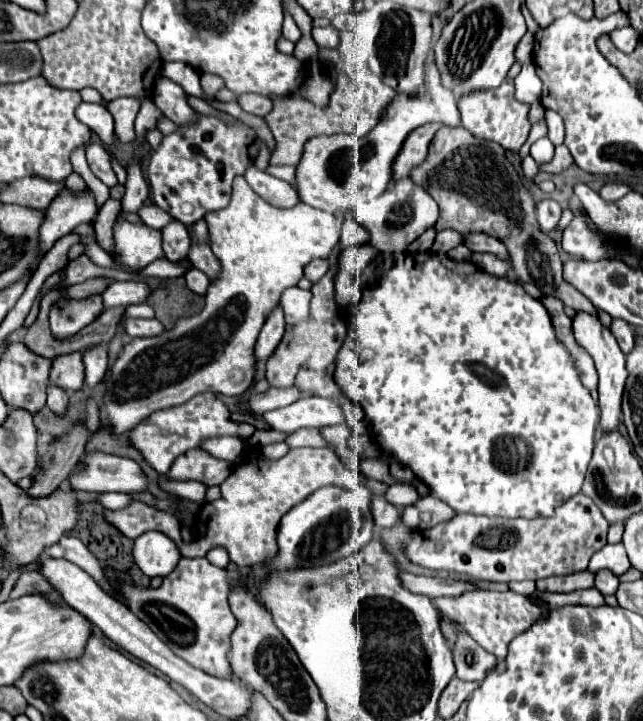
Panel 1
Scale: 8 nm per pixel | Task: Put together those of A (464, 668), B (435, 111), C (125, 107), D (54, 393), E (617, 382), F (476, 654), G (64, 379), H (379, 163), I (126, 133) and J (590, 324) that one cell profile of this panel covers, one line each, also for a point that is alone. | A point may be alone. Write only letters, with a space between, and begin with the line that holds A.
A F
B H
C I
D
E J
G

